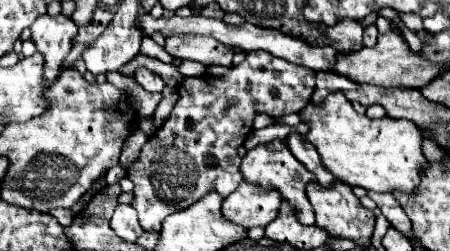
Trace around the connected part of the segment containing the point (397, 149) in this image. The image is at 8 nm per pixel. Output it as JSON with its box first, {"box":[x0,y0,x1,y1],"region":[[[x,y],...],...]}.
{"box":[300,92,428,194],"region":[[[338,92],[328,94],[320,106],[308,104],[304,110],[300,110],[300,116],[304,122],[310,124],[310,132],[304,138],[316,146],[324,168],[330,170],[338,180],[346,182],[348,186],[360,186],[372,192],[416,194],[416,186],[420,184],[420,172],[424,170],[424,166],[428,166],[428,162],[422,154],[422,142],[424,142],[422,132],[414,126],[414,122],[394,120],[388,116],[380,120],[370,120],[368,116],[356,114],[356,110],[344,98],[344,94]]]}

